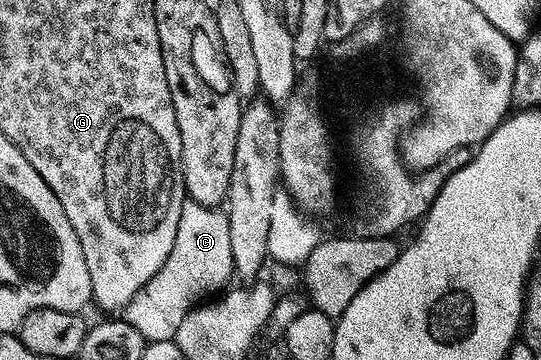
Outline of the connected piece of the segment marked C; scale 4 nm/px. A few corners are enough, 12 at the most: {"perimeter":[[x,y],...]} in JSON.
{"perimeter":[[184,202],[173,257],[122,308],[148,343],[228,286],[226,214]]}

